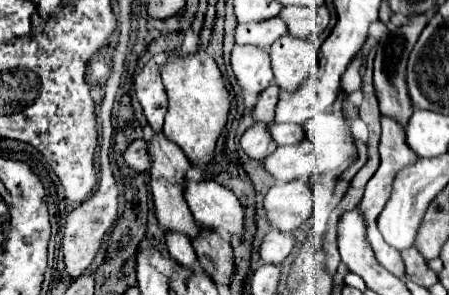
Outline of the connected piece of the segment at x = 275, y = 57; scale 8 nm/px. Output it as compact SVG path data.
M285 35L271 45L269 57L277 87L291 93L309 79L319 63L319 51L307 39L295 39L291 35Z

